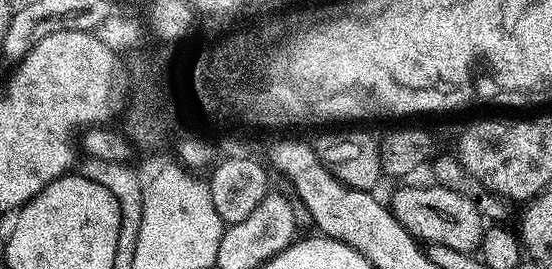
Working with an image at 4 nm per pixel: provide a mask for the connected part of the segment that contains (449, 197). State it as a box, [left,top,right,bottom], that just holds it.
[391,184,486,252]

